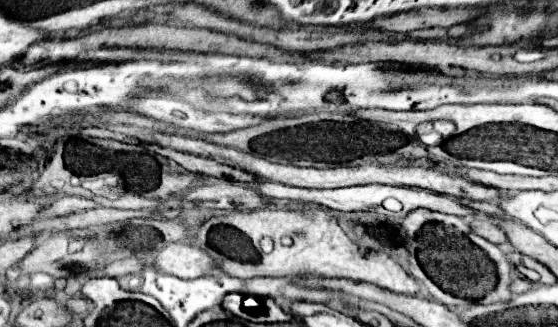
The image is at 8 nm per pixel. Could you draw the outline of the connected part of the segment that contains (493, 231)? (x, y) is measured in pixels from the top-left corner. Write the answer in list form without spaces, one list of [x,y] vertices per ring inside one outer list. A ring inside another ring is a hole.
[[[477,219],[477,221],[473,221],[471,223],[471,229],[477,233],[477,235],[481,235],[481,237],[485,237],[487,241],[493,241],[493,243],[505,243],[507,241],[507,237],[505,237],[505,233],[495,225],[495,223],[491,223],[489,219]]]

